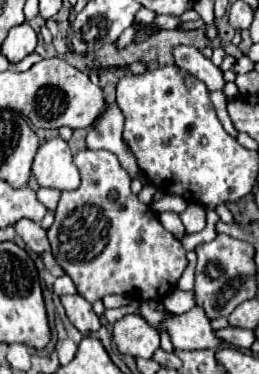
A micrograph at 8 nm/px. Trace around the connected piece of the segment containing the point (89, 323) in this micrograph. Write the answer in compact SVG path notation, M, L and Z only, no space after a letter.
M62 295L60 301L62 301L62 307L66 309L70 323L82 335L92 335L100 329L98 315L92 311L92 305L82 295Z

